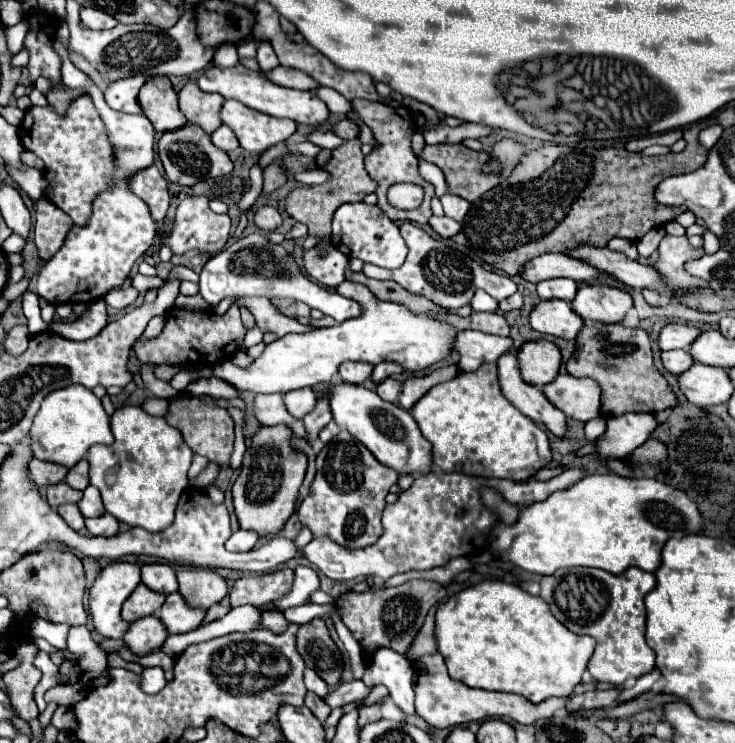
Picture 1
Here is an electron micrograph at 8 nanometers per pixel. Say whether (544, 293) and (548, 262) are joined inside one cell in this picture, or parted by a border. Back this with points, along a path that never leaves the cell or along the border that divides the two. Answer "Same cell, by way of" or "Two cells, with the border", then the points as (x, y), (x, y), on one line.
Two cells, with the border (536, 284), (540, 283), (541, 281), (546, 281), (547, 279), (571, 278), (577, 281), (579, 285)

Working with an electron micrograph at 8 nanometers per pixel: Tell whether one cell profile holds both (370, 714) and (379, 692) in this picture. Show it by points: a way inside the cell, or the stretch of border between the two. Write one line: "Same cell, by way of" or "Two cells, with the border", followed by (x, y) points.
Two cells, with the border (361, 706), (369, 707), (369, 705), (373, 705), (373, 703), (383, 700)

